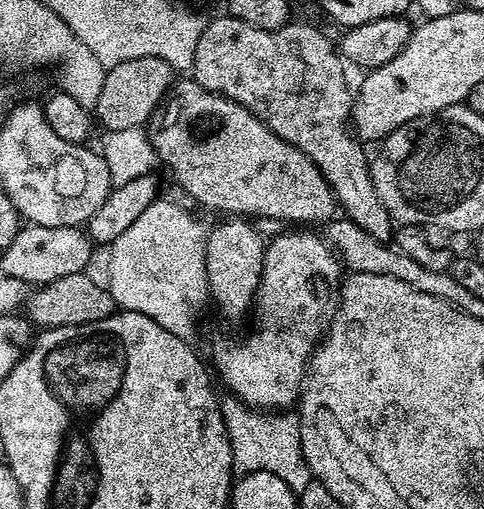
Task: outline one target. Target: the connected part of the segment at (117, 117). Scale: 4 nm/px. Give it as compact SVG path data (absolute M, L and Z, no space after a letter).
M145 56L144 58L132 58L128 62L120 62L120 66L112 66L106 69L104 86L100 86L100 98L96 98L92 109L93 115L96 117L97 123L99 120L103 124L103 129L106 132L142 128L165 101L166 93L170 91L175 79L176 70L174 67L160 58Z

